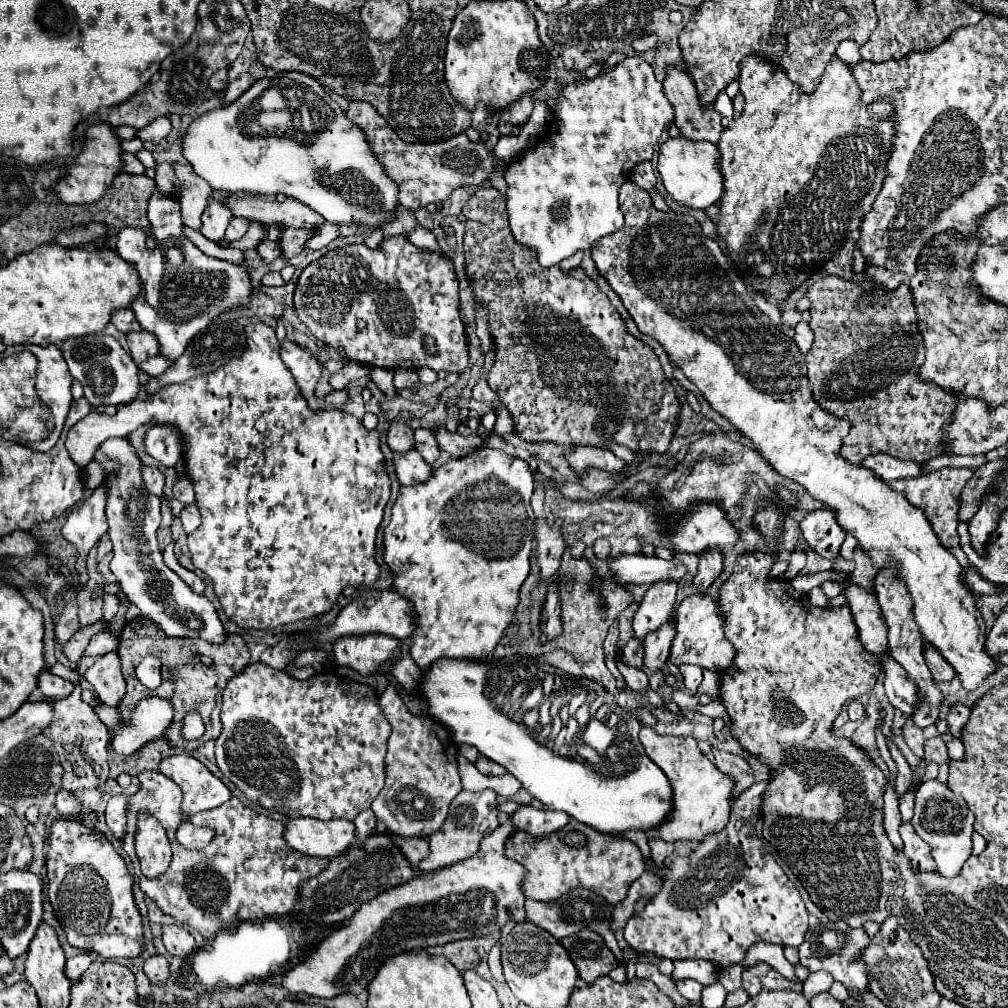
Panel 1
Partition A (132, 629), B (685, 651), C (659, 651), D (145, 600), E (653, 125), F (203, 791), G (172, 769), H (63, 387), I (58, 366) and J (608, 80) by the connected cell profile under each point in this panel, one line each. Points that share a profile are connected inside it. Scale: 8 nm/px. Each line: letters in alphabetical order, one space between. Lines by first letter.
A
B
C
D
E J
F G
H I

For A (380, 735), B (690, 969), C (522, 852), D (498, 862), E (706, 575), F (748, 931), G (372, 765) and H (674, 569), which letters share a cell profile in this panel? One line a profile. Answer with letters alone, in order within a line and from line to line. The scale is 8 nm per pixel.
A G
B
C
D
E
F
H

